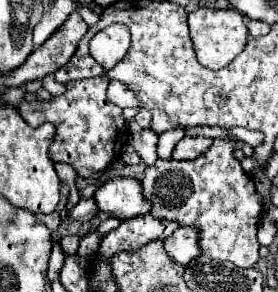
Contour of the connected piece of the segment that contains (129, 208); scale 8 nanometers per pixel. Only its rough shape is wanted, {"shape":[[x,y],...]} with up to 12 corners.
{"shape":[[115,177],[95,191],[101,211],[125,221],[151,203],[139,179]]}

